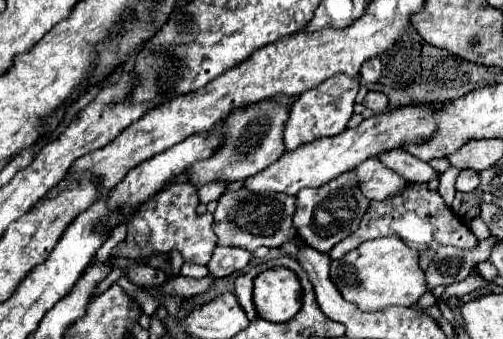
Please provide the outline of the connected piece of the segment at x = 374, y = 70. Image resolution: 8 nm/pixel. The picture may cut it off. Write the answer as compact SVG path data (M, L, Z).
M378 56L366 60L366 64L360 68L362 82L376 82L378 76L380 76L380 68L382 68L382 64L380 64L380 58Z

